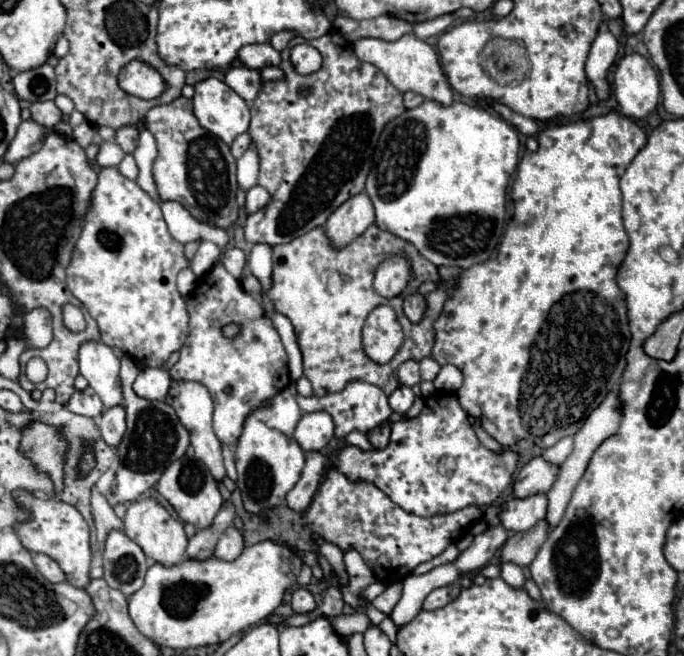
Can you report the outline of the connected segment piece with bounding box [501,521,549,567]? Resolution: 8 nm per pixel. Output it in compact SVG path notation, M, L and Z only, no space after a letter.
M539 521L529 531L515 533L513 537L509 537L501 549L501 561L509 561L519 567L529 565L535 559L539 547L545 543L549 533L547 529L547 521Z

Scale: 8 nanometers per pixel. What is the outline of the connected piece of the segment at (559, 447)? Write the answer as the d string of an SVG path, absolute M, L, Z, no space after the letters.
M567 437L567 439L561 439L555 447L549 447L543 451L543 459L547 459L547 463L555 463L555 465L561 465L569 453L573 451L573 437Z

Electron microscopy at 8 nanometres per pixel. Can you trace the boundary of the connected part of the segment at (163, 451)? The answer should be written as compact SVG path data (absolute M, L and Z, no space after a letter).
M129 355L121 357L121 383L123 383L123 407L129 403L127 411L127 431L119 445L121 467L117 471L117 487L109 497L111 505L135 501L149 489L153 489L163 475L163 471L185 455L189 449L189 431L179 423L175 409L167 401L147 401L135 395L132 385L139 373L135 361Z

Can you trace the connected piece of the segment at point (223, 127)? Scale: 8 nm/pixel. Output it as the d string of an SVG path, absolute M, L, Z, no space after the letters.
M207 77L195 85L195 95L193 95L193 113L199 119L199 125L207 131L211 131L215 137L231 145L237 135L245 133L249 129L249 105L245 99L241 99L227 83Z

